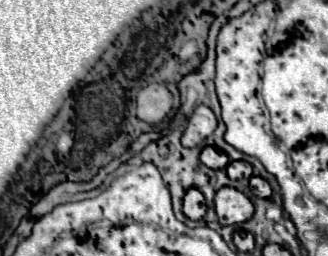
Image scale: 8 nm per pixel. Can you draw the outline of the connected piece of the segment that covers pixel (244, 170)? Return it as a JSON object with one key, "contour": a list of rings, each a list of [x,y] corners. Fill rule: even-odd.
{"contour":[[[232,161],[226,167],[226,172],[230,179],[244,179],[244,177],[252,175],[252,165],[246,161]]]}

